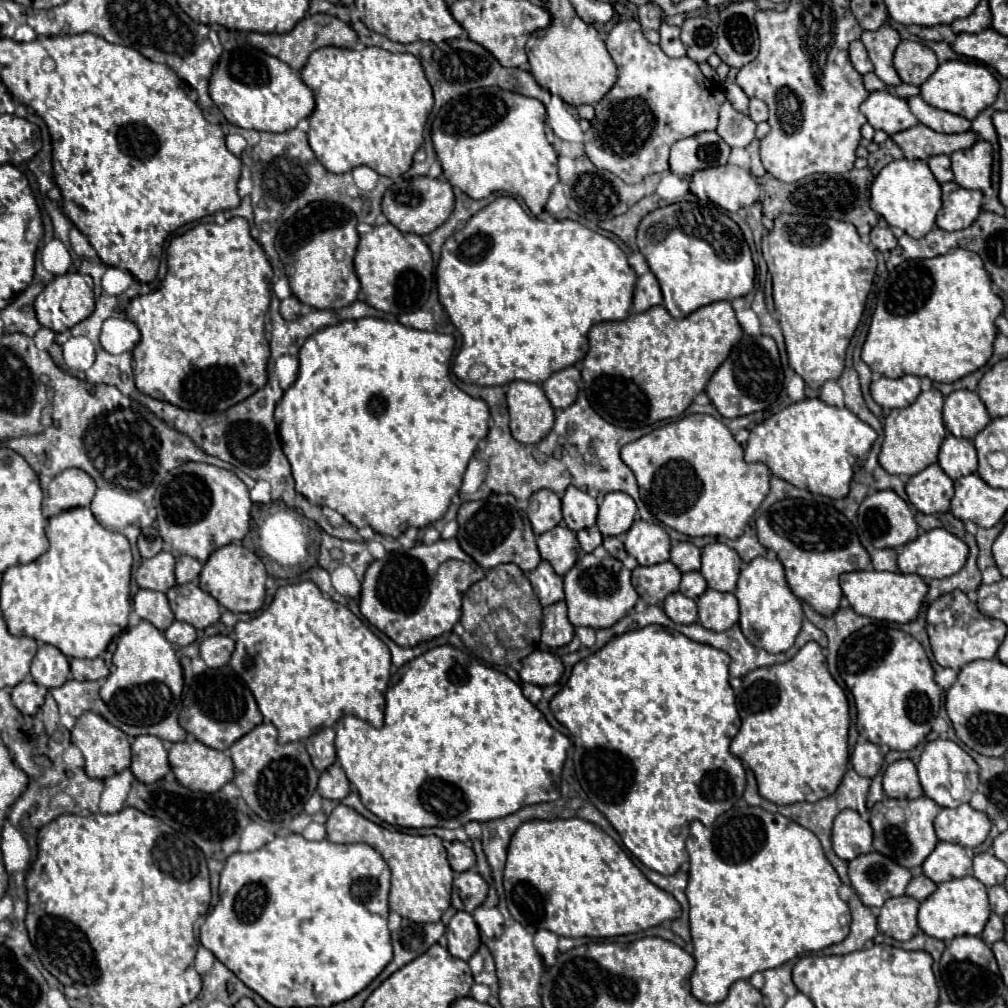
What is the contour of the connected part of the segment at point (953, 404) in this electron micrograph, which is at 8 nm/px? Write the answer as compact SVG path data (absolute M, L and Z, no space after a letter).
M956 390L944 400L944 426L956 438L972 440L990 422L988 410L972 390Z

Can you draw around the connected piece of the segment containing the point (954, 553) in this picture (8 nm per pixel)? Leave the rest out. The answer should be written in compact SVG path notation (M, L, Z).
M934 528L900 548L898 568L904 574L918 574L922 578L946 578L956 574L966 564L966 558L968 558L968 546L964 540L960 540L958 536L950 534L944 528Z

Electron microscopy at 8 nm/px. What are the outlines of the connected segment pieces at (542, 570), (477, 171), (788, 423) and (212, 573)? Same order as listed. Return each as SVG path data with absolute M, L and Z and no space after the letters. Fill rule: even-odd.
M540 562L538 568L534 568L530 574L530 584L534 588L534 594L538 596L542 606L556 604L564 600L564 588L562 588L562 576L554 572L550 562Z
M502 88L472 90L464 96L450 100L432 122L432 143L437 159L442 164L444 178L466 192L470 198L486 198L492 192L508 192L520 196L534 216L544 212L552 188L558 184L558 156L546 140L546 108L540 100L506 92Z
M806 398L802 402L790 404L788 408L770 416L768 420L756 424L750 430L750 438L744 450L744 460L766 464L772 470L772 474L794 484L796 488L806 488L812 494L822 494L830 498L844 498L850 492L850 480L854 476L856 466L866 458L874 440L876 432L856 414L852 414L848 408L838 410L836 406L828 406L820 398Z
M234 542L216 550L200 572L200 588L214 596L230 612L256 612L266 598L266 568L262 560L242 544Z

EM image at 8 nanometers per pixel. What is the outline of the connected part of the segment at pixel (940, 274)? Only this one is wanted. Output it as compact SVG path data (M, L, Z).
M954 248L948 254L928 260L906 260L888 276L878 292L876 312L862 348L862 360L872 372L886 378L904 374L928 376L932 382L956 382L966 374L982 368L992 356L992 342L998 334L996 318L1002 314L1002 300L992 292L990 276L984 270L982 258L976 252Z

